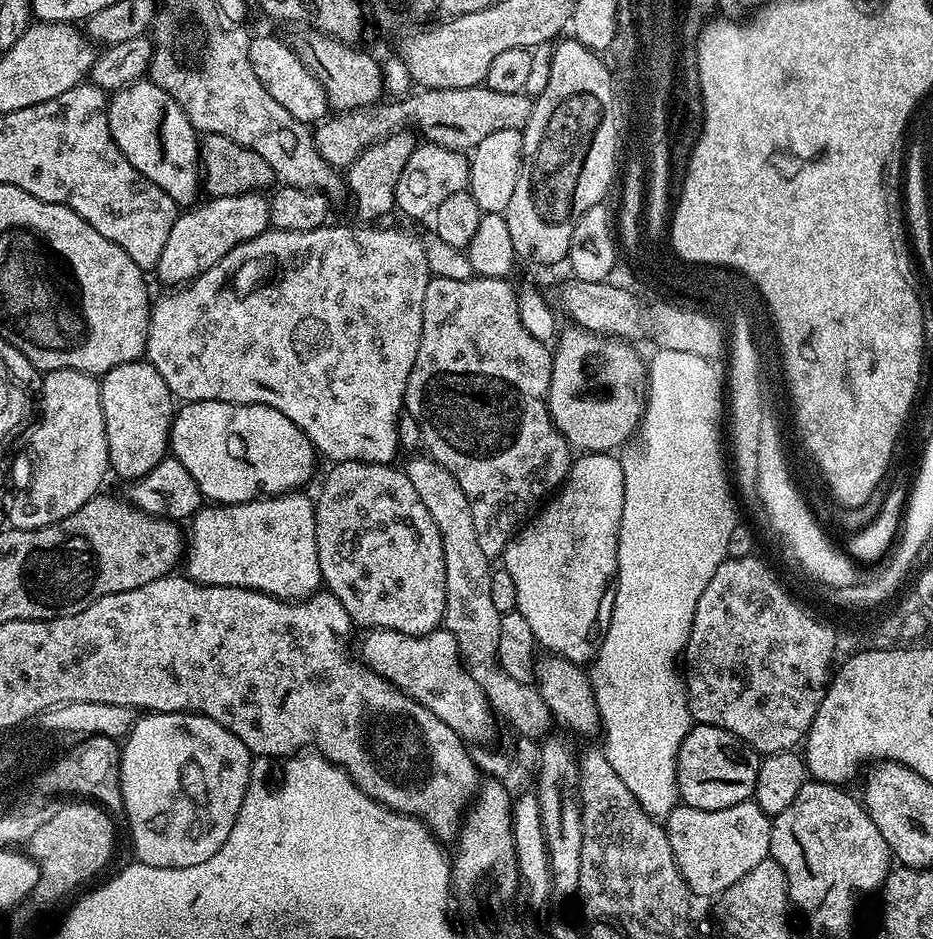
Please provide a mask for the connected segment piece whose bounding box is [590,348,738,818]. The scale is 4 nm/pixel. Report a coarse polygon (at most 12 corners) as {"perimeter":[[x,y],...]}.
{"perimeter":[[660,348],[623,457],[590,679],[653,818],[693,726],[678,661],[738,517],[717,365]]}

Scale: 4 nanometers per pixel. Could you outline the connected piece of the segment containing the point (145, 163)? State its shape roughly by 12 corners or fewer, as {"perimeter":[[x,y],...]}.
{"perimeter":[[151,79],[111,93],[130,166],[178,206],[202,192],[198,133]]}

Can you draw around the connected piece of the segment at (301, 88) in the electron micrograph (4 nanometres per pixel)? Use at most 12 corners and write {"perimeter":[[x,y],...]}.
{"perimeter":[[253,35],[258,82],[298,122],[329,115],[322,82],[291,43]]}

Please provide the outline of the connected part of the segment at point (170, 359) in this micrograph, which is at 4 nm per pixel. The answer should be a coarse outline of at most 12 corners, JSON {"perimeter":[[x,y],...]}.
{"perimeter":[[266,231],[150,308],[177,401],[392,464],[423,239]]}

